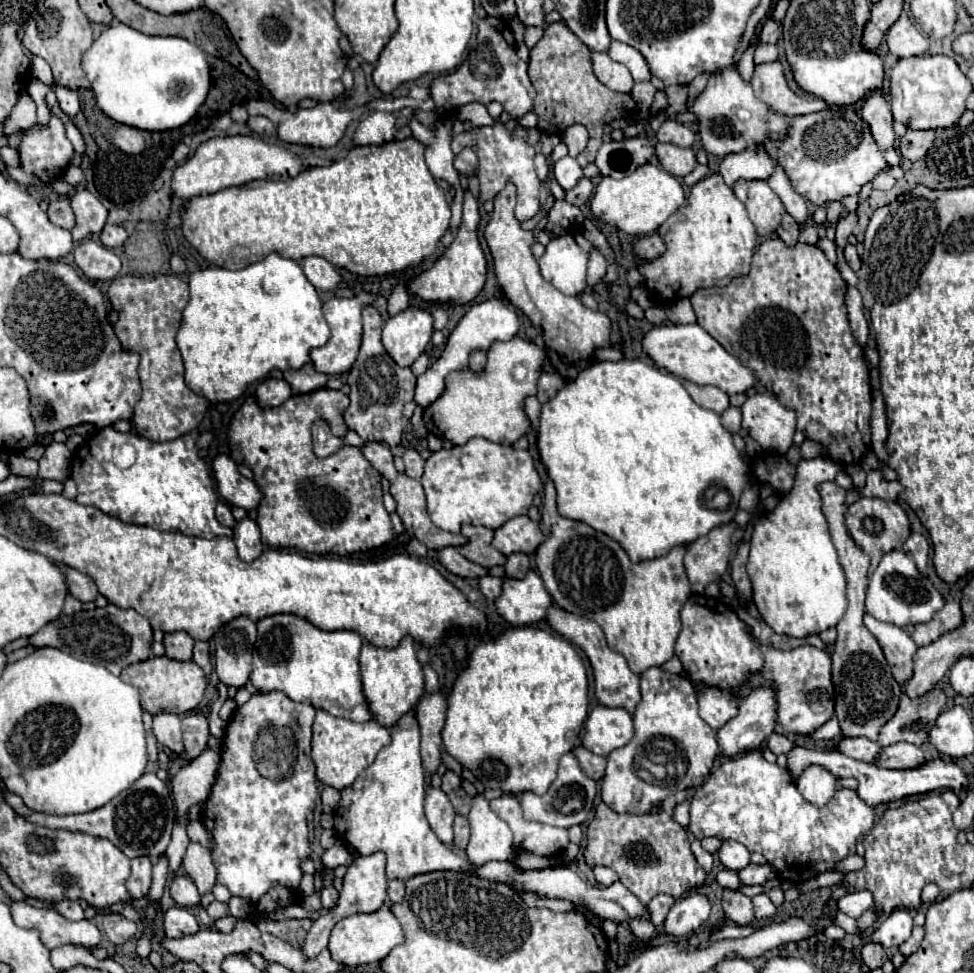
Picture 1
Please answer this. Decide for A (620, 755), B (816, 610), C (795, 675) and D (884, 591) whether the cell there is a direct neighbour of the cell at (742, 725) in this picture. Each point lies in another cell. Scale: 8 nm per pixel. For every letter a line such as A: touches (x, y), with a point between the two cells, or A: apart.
A: touches (717, 744)
B: apart
C: touches (775, 705)
D: apart

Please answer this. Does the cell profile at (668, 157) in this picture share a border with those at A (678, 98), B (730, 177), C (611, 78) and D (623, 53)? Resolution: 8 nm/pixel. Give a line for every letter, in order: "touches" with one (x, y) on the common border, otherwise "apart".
A: apart
B: apart
C: apart
D: apart

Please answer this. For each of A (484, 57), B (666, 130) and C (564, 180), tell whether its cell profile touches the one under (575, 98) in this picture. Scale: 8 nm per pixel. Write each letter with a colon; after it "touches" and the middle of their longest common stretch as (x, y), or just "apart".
A: touches (532, 84)
B: apart
C: touches (578, 163)

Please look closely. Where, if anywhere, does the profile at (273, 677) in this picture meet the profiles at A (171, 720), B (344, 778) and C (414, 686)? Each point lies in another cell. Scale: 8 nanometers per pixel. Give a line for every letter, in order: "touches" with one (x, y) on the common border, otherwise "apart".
A: apart
B: touches (343, 717)
C: touches (361, 682)

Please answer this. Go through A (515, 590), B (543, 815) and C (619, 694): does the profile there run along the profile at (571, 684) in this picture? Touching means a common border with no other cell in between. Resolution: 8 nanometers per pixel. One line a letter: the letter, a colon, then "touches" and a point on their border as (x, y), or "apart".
A: touches (522, 626)
B: touches (551, 782)
C: touches (562, 636)

